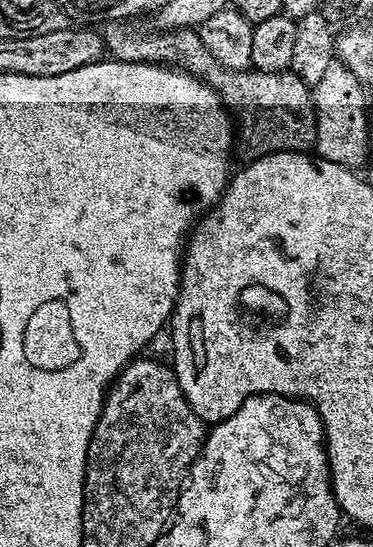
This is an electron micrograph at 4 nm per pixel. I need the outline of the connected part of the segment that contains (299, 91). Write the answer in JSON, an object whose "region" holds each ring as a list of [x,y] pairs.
{"region":[[[112,20],[103,27],[102,37],[104,49],[118,62],[154,62],[161,66],[170,66],[184,70],[200,78],[228,107],[233,119],[234,130],[238,135],[238,142],[244,145],[249,159],[261,158],[274,152],[308,152],[316,144],[316,104],[312,101],[312,90],[293,72],[262,72],[255,68],[246,70],[227,70],[218,59],[202,44],[202,36],[192,28],[183,30],[139,30],[131,26],[128,20]]]}

